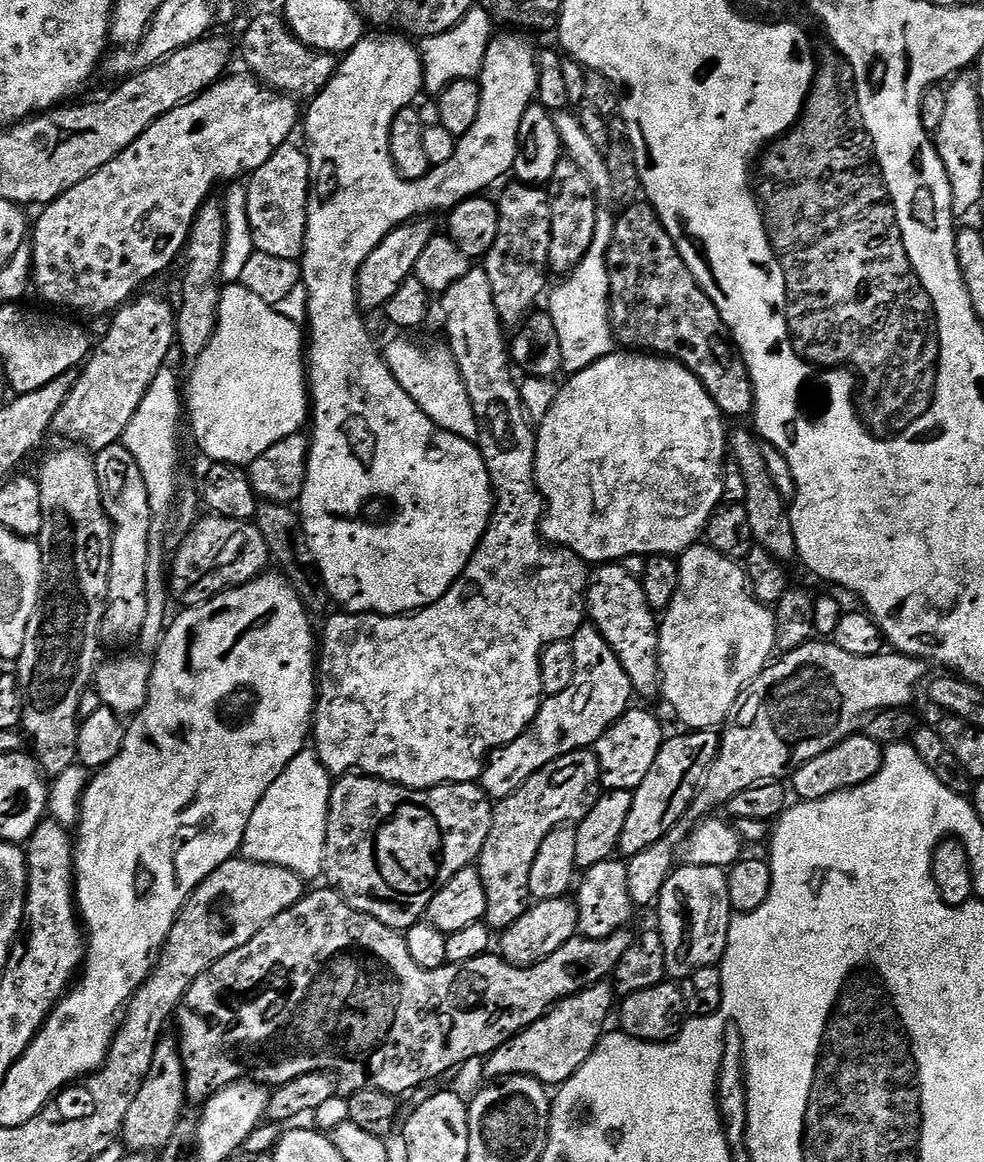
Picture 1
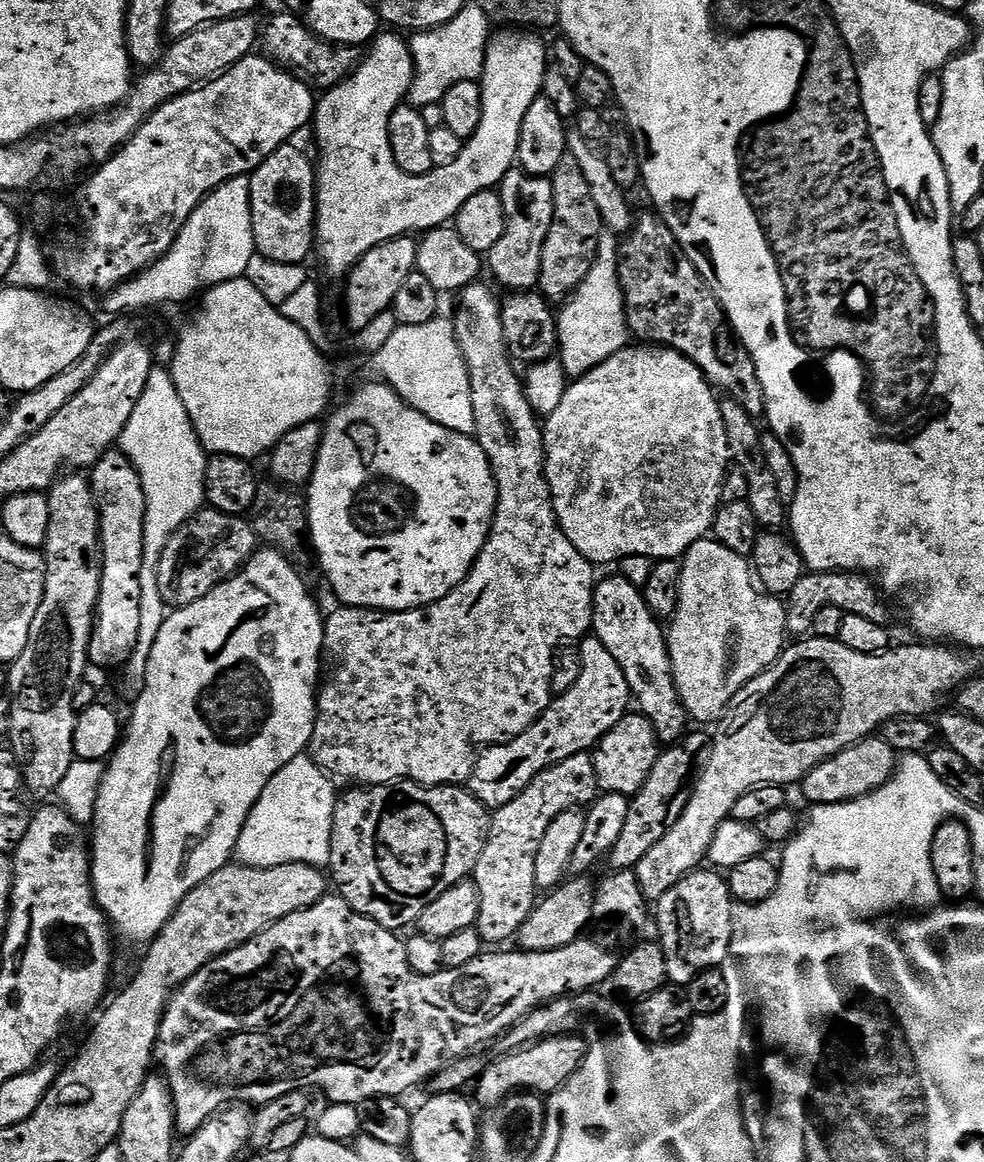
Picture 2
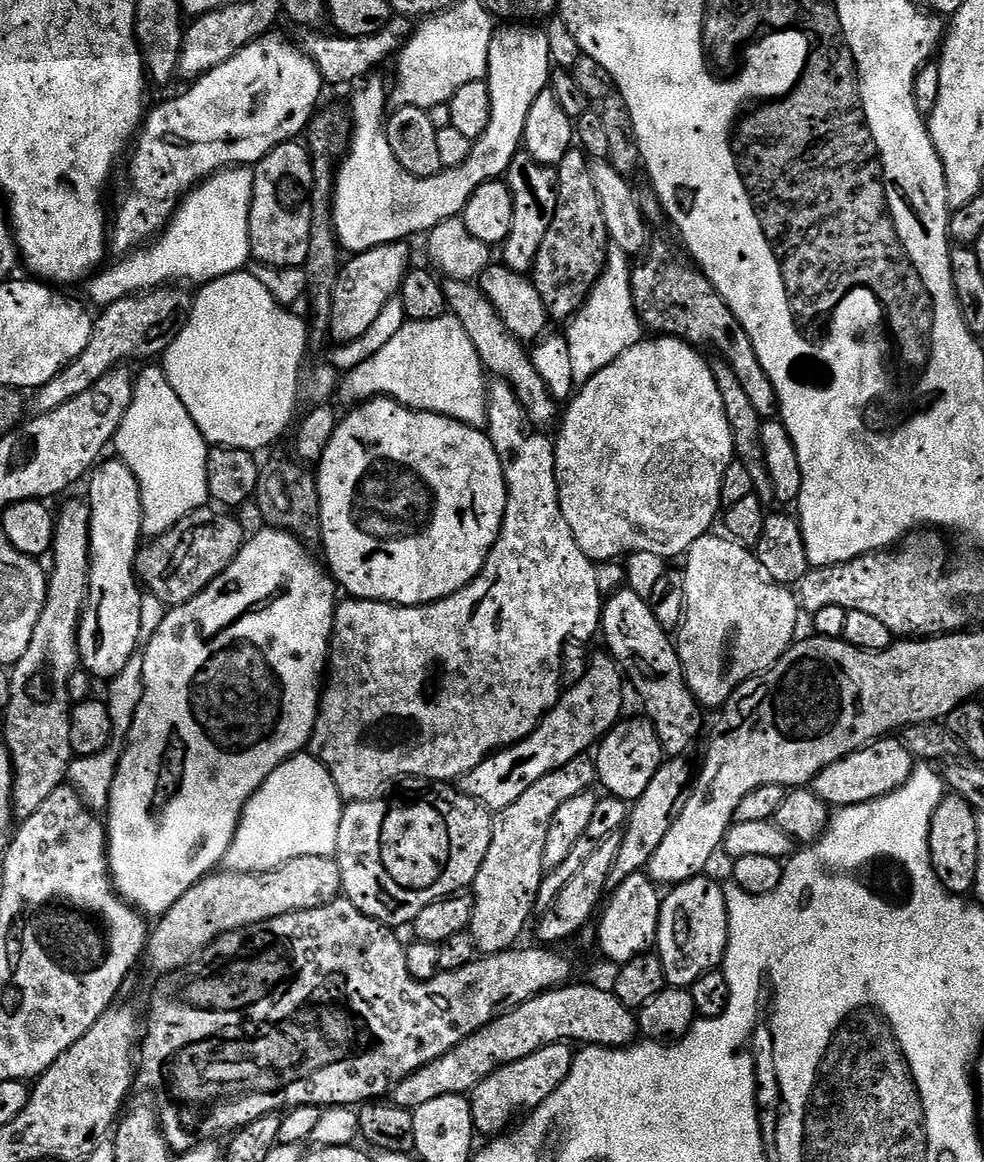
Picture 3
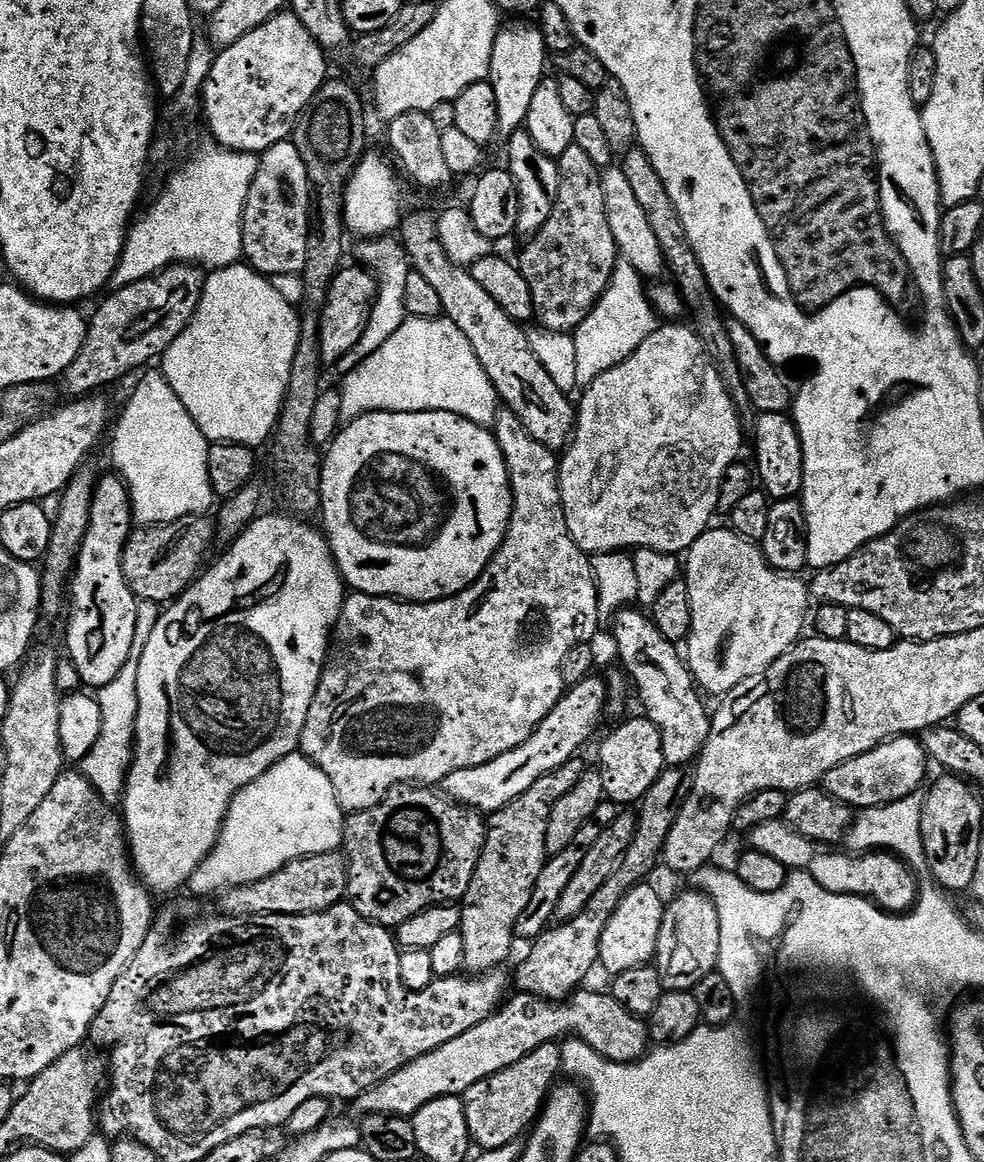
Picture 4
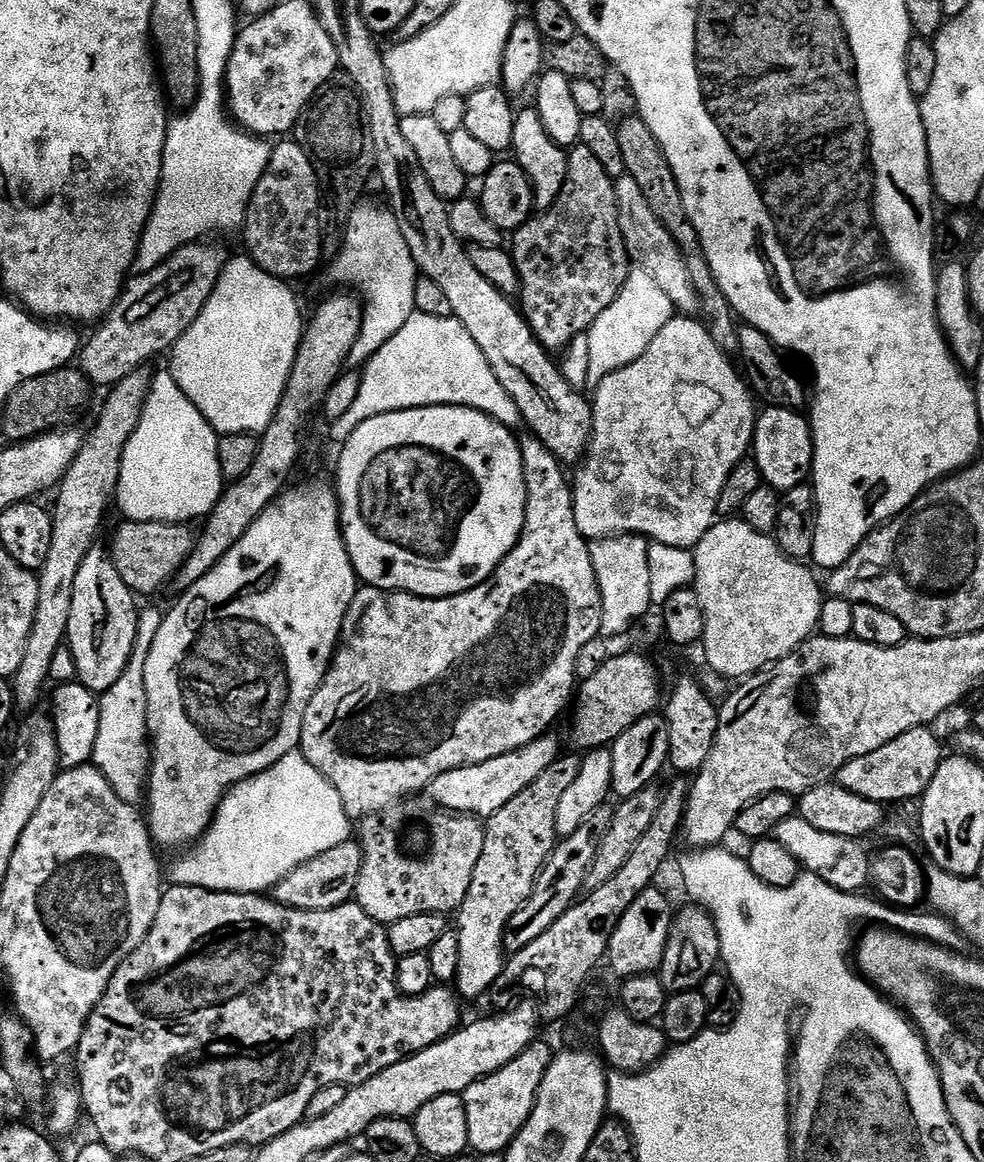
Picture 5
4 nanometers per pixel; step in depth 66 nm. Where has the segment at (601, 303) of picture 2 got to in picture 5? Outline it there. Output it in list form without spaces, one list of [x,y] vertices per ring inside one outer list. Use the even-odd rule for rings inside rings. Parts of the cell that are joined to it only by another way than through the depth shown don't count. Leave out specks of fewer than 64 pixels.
[[[637,266],[633,267],[618,298],[614,298],[614,302],[610,302],[610,306],[606,306],[602,314],[598,314],[598,318],[587,331],[590,346],[587,387],[595,390],[604,379],[614,374],[614,370],[622,370],[622,366],[630,366],[630,362],[642,358],[642,354],[646,354],[646,346],[654,342],[658,330],[662,330],[662,326],[666,326],[673,315],[674,307],[670,298],[654,282],[651,274]]]

